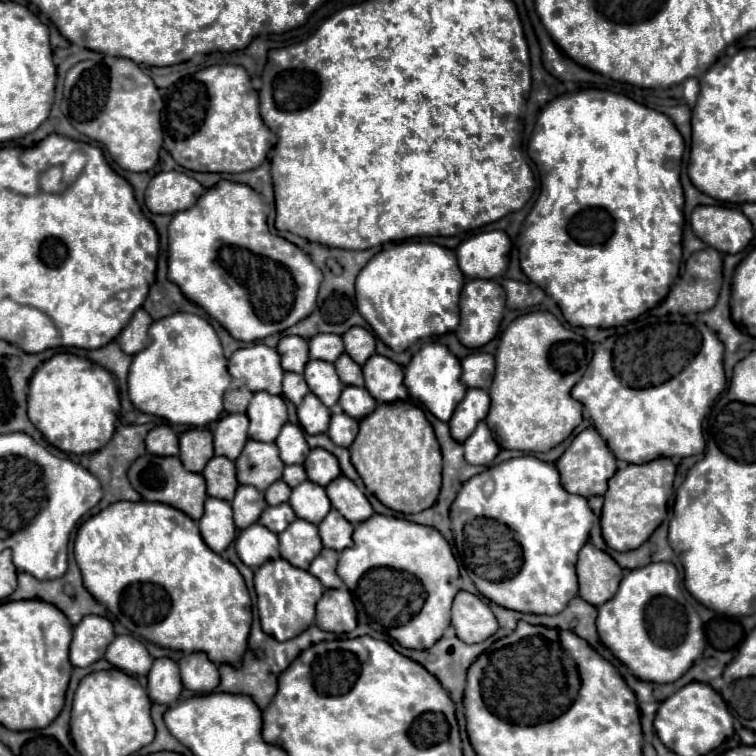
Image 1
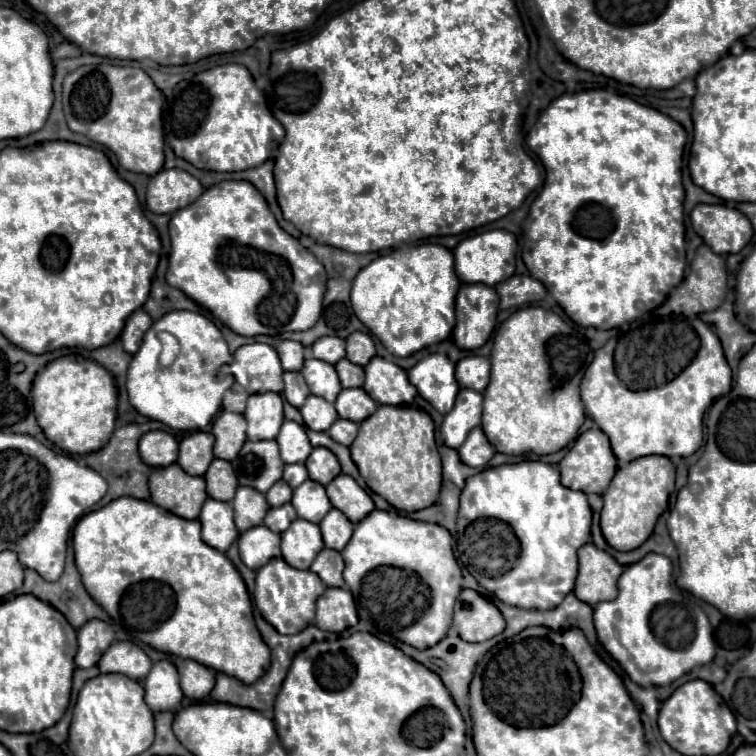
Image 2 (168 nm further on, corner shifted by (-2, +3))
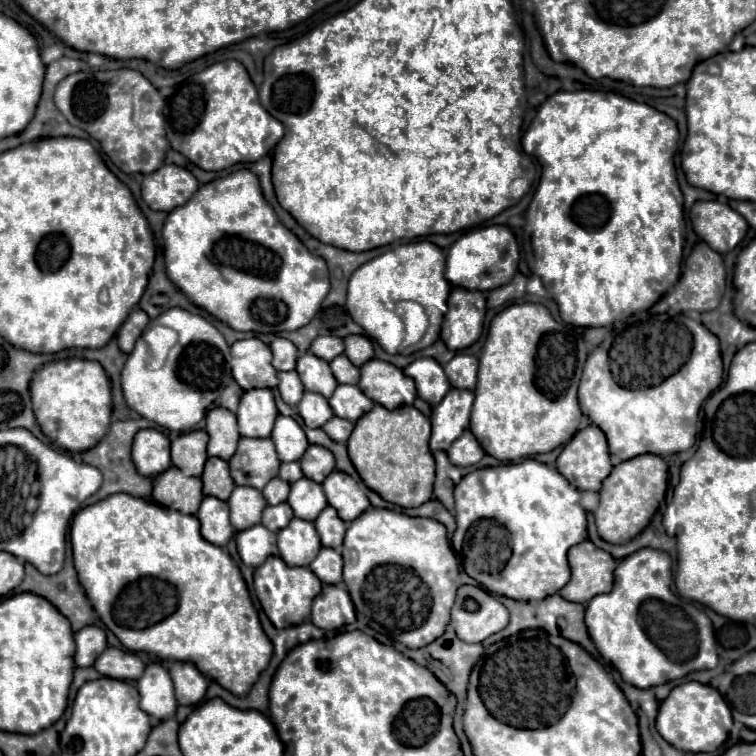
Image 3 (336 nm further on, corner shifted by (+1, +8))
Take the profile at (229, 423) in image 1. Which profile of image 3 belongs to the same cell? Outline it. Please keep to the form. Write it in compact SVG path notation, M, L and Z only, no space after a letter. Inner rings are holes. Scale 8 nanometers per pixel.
M212 408L206 416L206 432L210 436L208 456L230 460L240 440L236 416L226 408Z

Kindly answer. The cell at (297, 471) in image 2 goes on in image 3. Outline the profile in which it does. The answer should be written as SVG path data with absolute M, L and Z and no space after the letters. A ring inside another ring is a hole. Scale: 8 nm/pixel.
M288 462L288 464L280 466L280 474L278 476L284 478L288 484L292 484L292 482L300 480L304 474L302 474L302 468L300 468L298 462Z

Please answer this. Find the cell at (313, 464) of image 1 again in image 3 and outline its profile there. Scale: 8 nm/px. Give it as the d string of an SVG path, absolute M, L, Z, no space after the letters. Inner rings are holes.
M310 446L300 458L300 466L306 478L314 482L324 482L324 478L334 470L334 456L324 446Z

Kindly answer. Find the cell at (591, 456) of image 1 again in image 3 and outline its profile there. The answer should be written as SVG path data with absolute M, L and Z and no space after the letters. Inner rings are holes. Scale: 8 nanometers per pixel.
M586 426L584 430L578 430L558 456L558 472L578 490L598 492L602 480L612 472L612 462L610 462L610 452L608 452L604 432L598 426Z

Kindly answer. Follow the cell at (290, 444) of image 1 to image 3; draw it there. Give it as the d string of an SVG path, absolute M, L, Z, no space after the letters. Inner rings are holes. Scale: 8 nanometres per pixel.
M288 416L276 418L270 438L276 444L276 452L278 452L278 458L282 462L300 460L302 454L306 452L306 448L310 446L300 424L294 418L288 418Z

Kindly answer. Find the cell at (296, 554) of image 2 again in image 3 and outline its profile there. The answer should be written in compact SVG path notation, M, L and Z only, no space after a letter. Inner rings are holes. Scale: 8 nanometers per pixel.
M292 518L292 522L278 532L280 558L288 566L308 566L312 558L316 558L320 548L322 544L316 534L316 528L308 520Z

